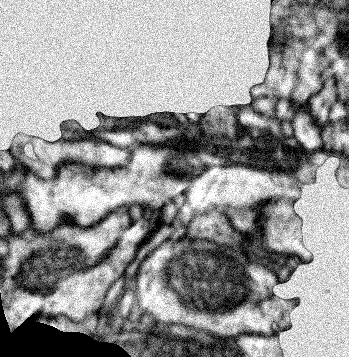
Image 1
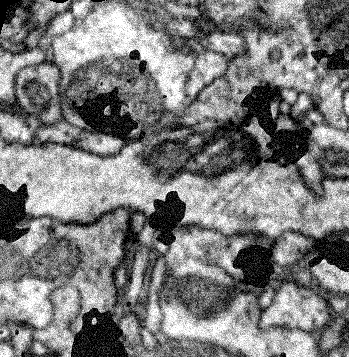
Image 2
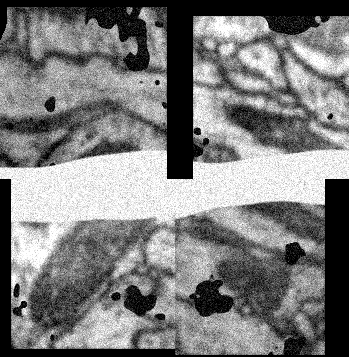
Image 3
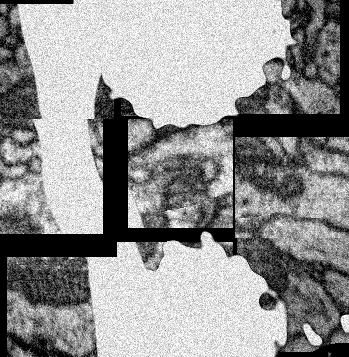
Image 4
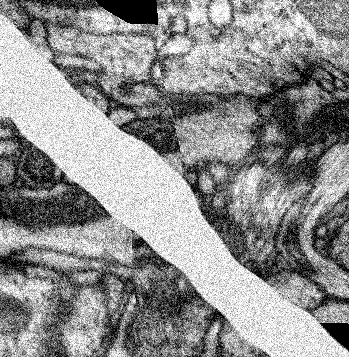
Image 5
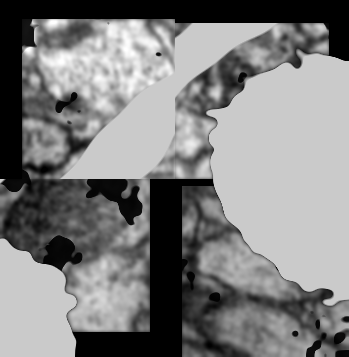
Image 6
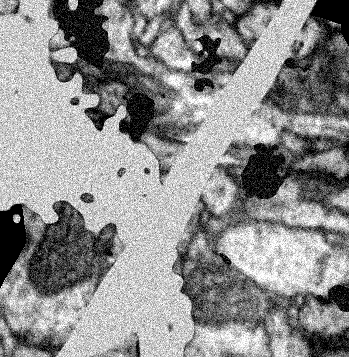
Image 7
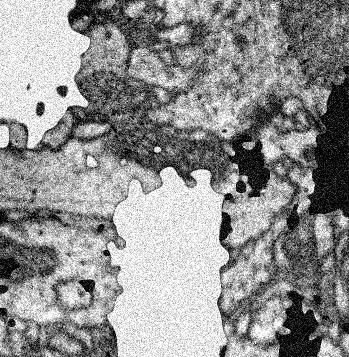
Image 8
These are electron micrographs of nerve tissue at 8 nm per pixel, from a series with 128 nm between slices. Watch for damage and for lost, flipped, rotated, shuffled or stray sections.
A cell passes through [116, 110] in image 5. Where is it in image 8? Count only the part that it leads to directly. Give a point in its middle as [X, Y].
[89, 130]

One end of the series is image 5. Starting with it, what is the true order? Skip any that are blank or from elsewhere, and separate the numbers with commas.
5, 8, 2, 1, 4, 7, 6, 3

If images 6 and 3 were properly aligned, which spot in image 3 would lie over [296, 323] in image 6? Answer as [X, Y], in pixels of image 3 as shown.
[236, 317]

